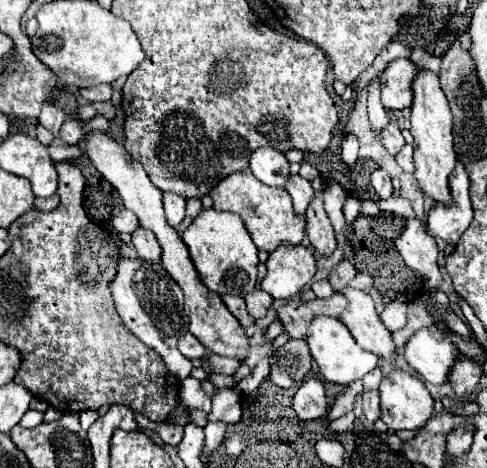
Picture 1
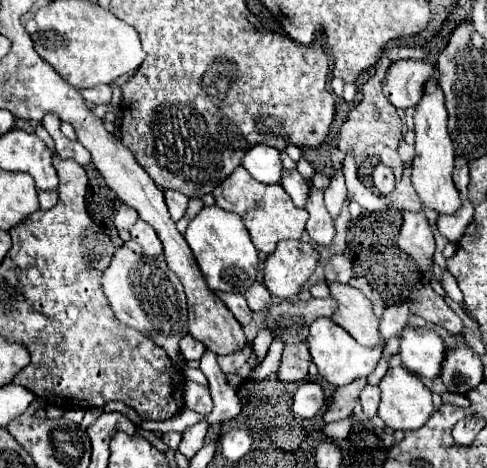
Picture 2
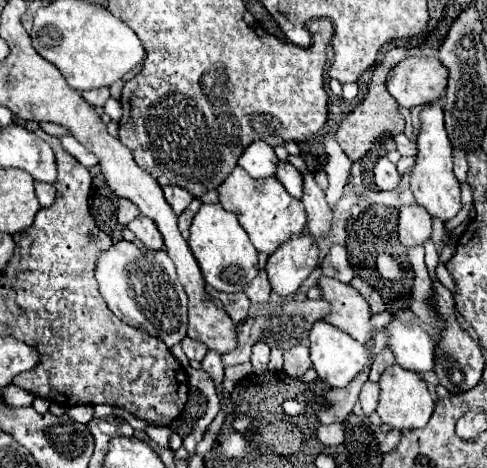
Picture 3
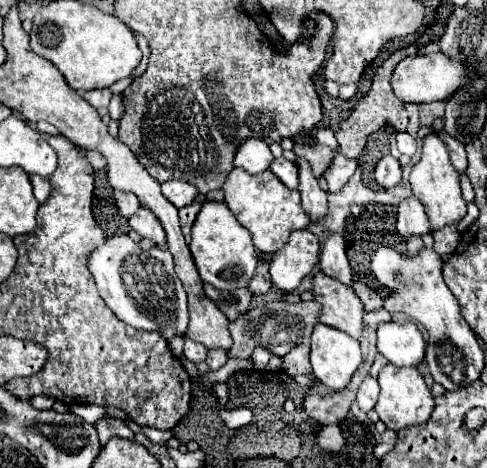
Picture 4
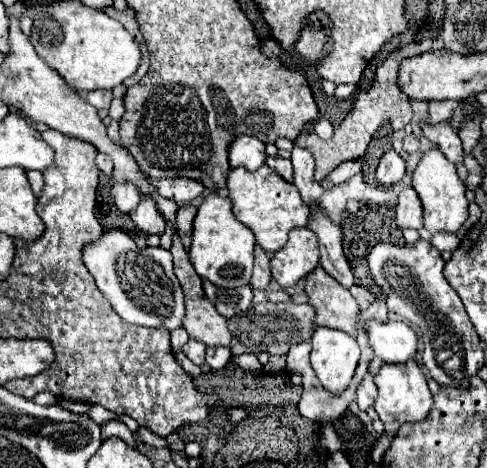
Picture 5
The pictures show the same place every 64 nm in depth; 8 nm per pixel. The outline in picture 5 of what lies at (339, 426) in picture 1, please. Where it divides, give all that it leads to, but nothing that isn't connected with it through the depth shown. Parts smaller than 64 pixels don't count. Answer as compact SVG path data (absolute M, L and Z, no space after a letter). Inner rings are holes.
M326 424L322 430L322 436L320 436L320 446L326 448L328 452L336 452L336 450L340 450L340 444L342 444L342 440L340 440L338 432L334 430L334 426Z

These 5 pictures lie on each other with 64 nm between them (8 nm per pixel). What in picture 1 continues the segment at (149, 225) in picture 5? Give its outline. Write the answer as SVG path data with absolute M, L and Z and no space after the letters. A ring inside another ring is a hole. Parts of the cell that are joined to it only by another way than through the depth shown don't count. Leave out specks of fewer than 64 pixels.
M138 228L132 234L132 244L138 252L138 258L142 258L146 262L158 262L160 260L160 246L156 242L156 236L152 236L152 232Z

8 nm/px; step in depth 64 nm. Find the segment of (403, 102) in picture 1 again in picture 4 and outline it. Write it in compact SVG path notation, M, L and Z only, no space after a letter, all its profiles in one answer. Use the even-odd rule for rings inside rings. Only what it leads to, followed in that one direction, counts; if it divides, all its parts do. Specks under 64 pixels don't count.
M416 54L404 58L392 74L392 90L404 100L404 104L428 104L436 100L446 100L452 90L458 90L464 84L466 72L458 60L450 60L444 54Z

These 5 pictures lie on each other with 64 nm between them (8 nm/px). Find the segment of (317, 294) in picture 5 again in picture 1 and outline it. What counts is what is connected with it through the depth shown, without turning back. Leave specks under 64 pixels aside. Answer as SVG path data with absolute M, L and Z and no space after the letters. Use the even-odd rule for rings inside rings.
M344 288L342 294L348 298L350 306L340 314L340 320L346 324L354 340L368 352L374 352L378 358L392 362L396 360L396 346L392 332L384 326L382 318L374 308L374 300L354 288Z

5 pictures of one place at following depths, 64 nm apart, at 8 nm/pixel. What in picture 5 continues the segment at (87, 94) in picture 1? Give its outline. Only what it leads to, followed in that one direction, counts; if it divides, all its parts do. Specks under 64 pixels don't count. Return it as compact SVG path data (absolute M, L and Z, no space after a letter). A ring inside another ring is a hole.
M92 90L92 92L86 92L86 100L94 108L108 108L110 100L112 100L112 90Z

